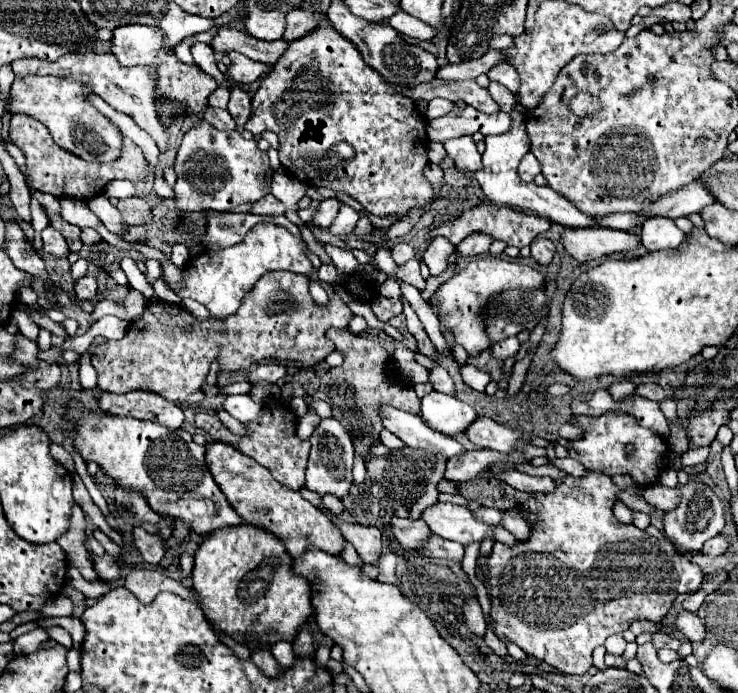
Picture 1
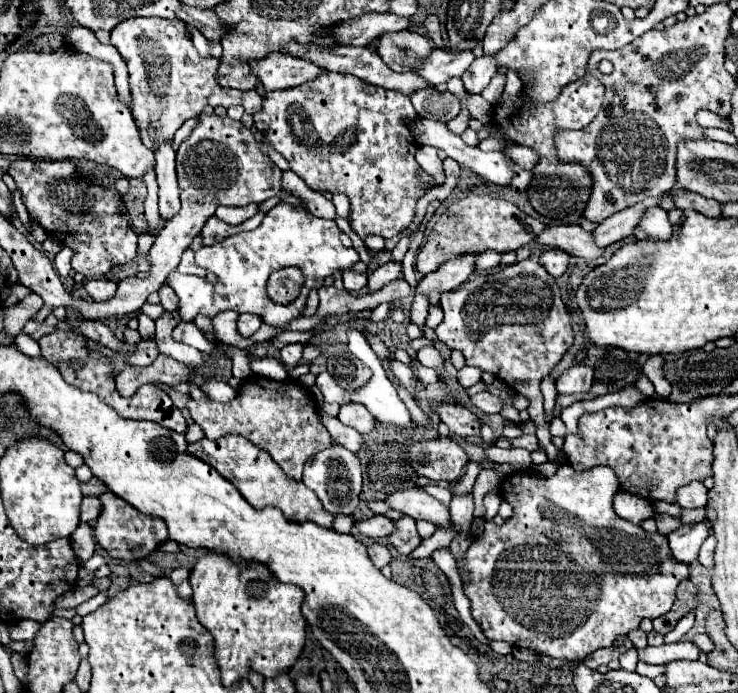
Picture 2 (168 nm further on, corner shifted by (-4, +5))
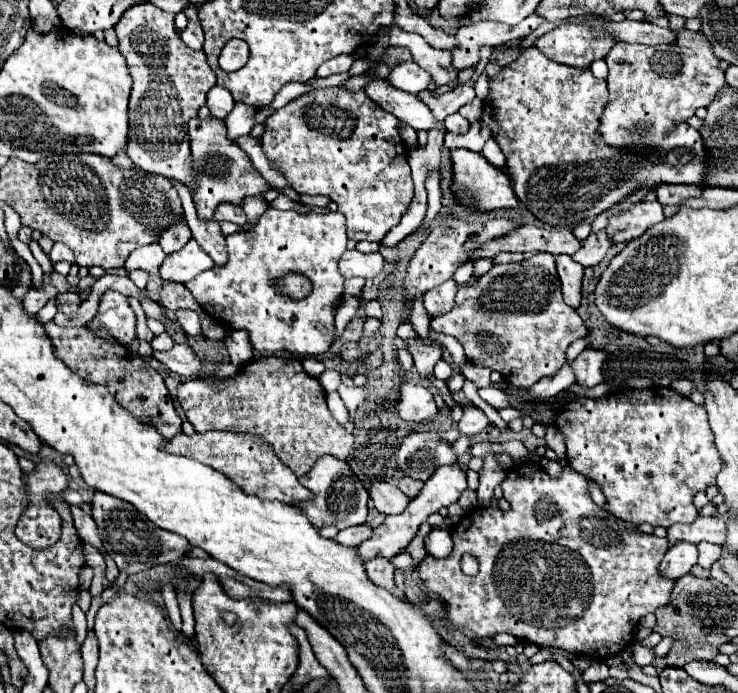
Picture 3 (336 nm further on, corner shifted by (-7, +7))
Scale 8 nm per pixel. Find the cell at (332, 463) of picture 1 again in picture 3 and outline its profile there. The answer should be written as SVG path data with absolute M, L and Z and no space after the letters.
M322 457L316 467L306 473L304 477L298 479L306 489L312 491L314 499L308 501L300 501L298 507L302 509L302 513L306 513L308 521L312 521L314 527L324 527L324 525L334 525L340 531L354 527L354 525L362 525L366 523L366 515L368 515L368 491L364 489L364 485L352 475L350 467L346 461L340 461L336 457Z

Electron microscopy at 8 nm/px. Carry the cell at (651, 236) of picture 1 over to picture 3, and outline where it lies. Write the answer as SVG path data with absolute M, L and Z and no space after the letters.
M638 201L638 205L632 205L630 209L626 209L626 213L610 217L606 235L610 235L612 243L628 243L660 221L664 221L664 213L658 201Z

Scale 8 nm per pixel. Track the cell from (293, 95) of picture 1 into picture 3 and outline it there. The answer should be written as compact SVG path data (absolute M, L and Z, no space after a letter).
M328 87L328 89L316 89L316 91L310 91L294 101L290 101L288 105L284 105L282 109L278 109L274 115L270 115L266 119L266 131L262 135L262 149L266 153L266 157L270 157L270 161L274 161L274 165L278 165L278 169L282 169L282 173L286 173L286 181L290 181L290 187L296 189L300 195L306 193L306 195L326 195L330 197L334 203L338 203L338 209L340 213L346 217L346 223L348 223L348 237L354 239L354 241L376 241L380 243L380 239L394 227L398 225L400 217L408 211L410 207L410 201L414 197L414 183L412 183L412 177L410 177L410 165L406 161L408 157L408 149L406 145L402 143L400 139L400 133L398 133L398 119L392 115L392 113L386 113L382 107L374 105L374 101L368 99L368 95L360 89L360 91L346 91L342 87Z

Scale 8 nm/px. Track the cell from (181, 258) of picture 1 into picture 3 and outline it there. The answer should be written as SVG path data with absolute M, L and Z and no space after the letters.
M166 283L162 285L160 291L162 303L166 309L170 311L178 311L178 309L190 309L190 311L200 311L200 303L192 297L192 293L184 287L184 285L174 285L174 283Z

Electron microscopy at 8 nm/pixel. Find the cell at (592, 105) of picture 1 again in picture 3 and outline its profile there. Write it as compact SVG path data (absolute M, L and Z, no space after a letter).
M536 47L526 49L512 65L502 67L500 73L496 73L490 79L490 93L484 99L484 111L482 111L482 121L486 123L486 127L492 131L494 141L500 145L502 153L506 155L506 165L510 171L510 177L514 181L514 193L516 197L528 207L528 211L542 223L552 225L552 227L574 227L576 223L584 221L584 219L594 219L598 213L604 213L606 209L610 209L610 205L618 205L618 201L622 201L622 197L626 197L626 193L634 193L634 189L638 189L638 185L658 185L658 183L692 183L698 185L700 179L706 173L706 149L702 145L702 137L696 129L688 127L686 123L682 125L674 125L674 129L670 133L666 133L666 137L662 139L662 145L658 145L658 149L646 149L646 153L638 153L634 149L610 149L610 145L602 145L602 141L596 139L596 131L600 125L600 117L604 113L604 107L608 103L608 87L604 79L596 79L592 75L590 69L570 69L568 65L558 65L552 63L550 59L546 59Z

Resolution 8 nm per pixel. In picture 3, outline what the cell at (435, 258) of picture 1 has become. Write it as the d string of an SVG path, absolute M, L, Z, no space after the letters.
M534 253L522 263L492 267L484 277L478 279L478 291L461 291L460 287L455 295L454 309L432 319L430 327L436 333L452 335L464 347L468 361L502 373L518 391L528 391L542 377L554 375L566 363L568 345L574 339L588 335L580 315L562 299L556 261L550 253Z

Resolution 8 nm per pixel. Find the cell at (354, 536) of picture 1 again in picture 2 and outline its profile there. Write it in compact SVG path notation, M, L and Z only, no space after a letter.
M371 543L371 545L367 545L367 553L369 553L373 565L379 567L379 569L391 561L391 551L383 543Z

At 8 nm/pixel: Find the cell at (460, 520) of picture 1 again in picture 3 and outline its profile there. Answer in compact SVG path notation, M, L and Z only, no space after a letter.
M386 481L372 483L368 493L370 493L370 501L374 503L374 509L384 515L398 515L410 503L410 499L398 487L394 487Z

